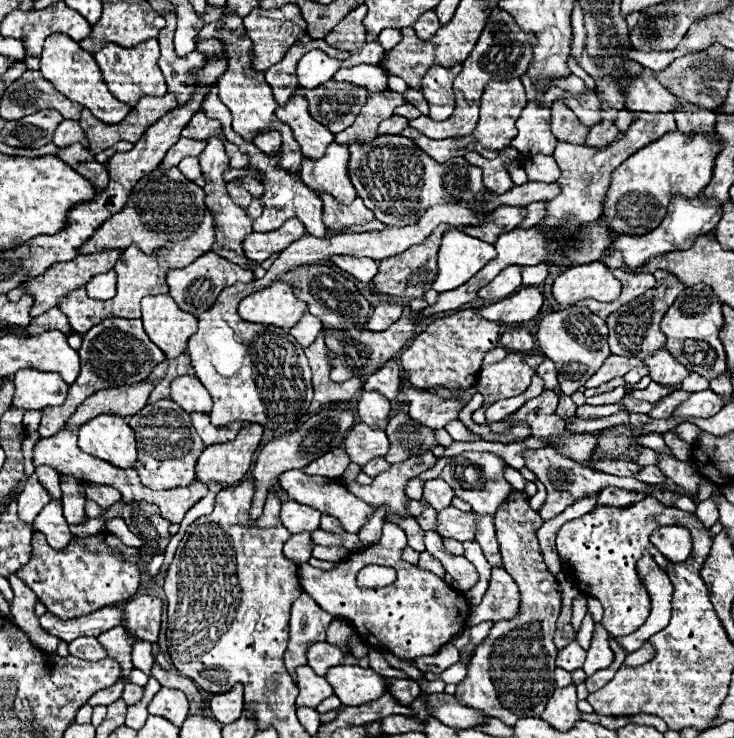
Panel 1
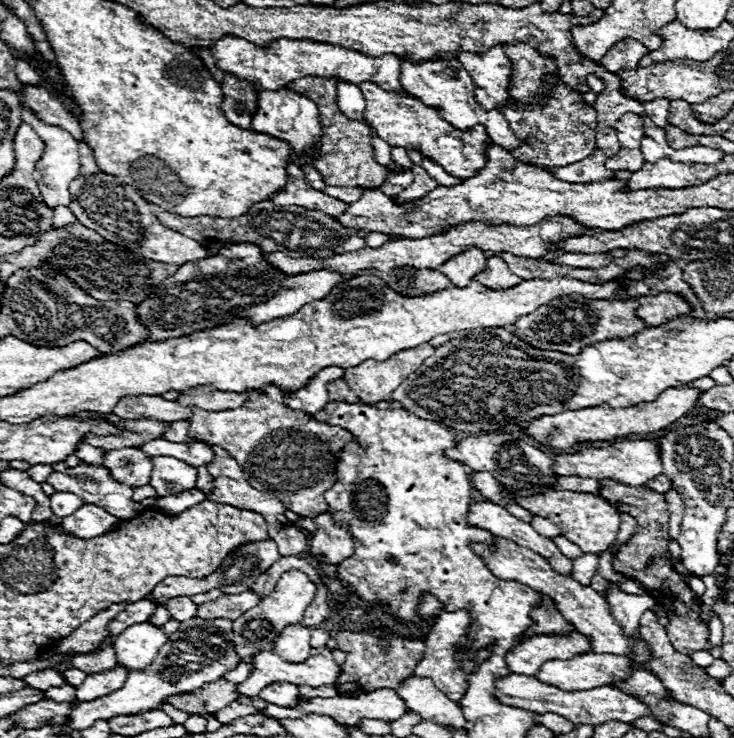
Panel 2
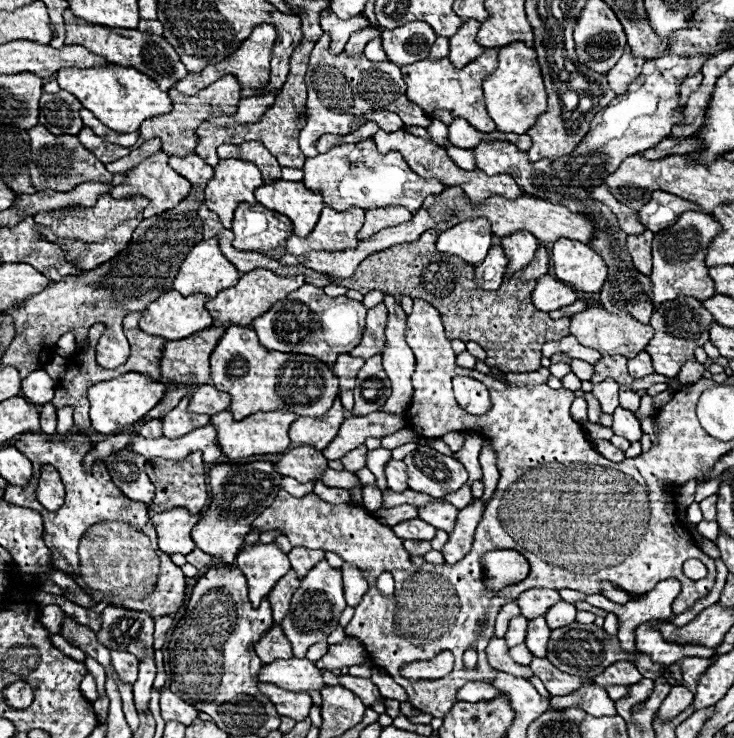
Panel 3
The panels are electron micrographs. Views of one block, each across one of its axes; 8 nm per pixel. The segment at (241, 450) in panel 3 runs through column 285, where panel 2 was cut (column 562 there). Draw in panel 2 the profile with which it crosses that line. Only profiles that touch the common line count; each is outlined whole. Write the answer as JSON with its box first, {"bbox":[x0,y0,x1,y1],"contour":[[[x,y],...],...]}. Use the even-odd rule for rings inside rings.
{"bbox":[524,388,700,450],"contour":[[[668,388],[654,402],[640,402],[636,406],[610,408],[608,404],[602,404],[594,408],[566,410],[556,416],[540,416],[528,422],[528,426],[524,426],[524,432],[536,442],[560,450],[568,450],[576,444],[586,444],[586,442],[612,442],[612,438],[626,438],[628,434],[644,436],[664,430],[670,424],[674,424],[678,418],[686,416],[694,408],[698,396],[700,390],[694,388]]]}

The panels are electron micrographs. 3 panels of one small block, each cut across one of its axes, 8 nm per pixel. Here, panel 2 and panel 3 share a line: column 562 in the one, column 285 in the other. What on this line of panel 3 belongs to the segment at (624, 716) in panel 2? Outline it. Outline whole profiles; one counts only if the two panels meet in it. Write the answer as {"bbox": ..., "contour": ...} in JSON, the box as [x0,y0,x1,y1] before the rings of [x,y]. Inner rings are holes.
{"bbox":[258,682,312,722],"contour":[[[262,682],[258,688],[276,706],[280,716],[292,718],[296,722],[300,722],[300,718],[306,718],[308,710],[312,708],[312,698],[306,692],[290,692],[290,690],[282,690],[274,684],[262,684]]]}

